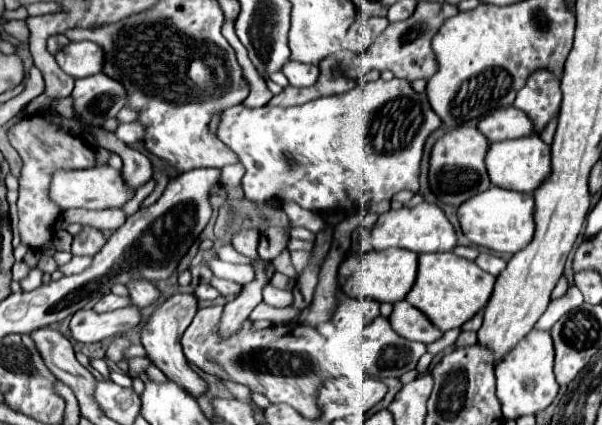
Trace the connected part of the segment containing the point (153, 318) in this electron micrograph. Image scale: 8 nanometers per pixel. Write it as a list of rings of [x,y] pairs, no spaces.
[[[172,294],[158,304],[154,304],[152,314],[144,320],[142,332],[140,332],[140,342],[148,352],[148,358],[176,384],[180,384],[188,394],[200,396],[206,390],[206,382],[188,366],[184,354],[182,354],[182,344],[180,338],[188,324],[192,322],[192,316],[198,312],[198,302],[194,294]]]

